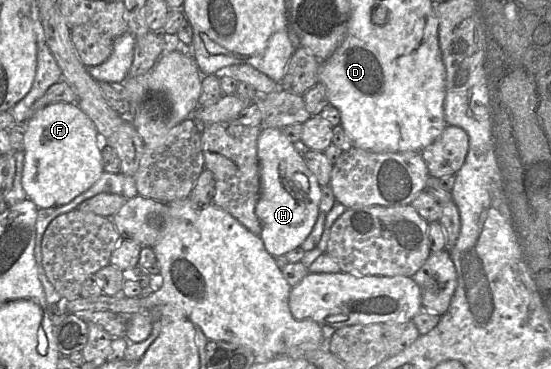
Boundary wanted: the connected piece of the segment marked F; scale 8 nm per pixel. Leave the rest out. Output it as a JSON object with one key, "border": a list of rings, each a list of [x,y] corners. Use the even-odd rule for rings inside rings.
{"border":[[[55,103],[26,121],[22,187],[38,209],[64,206],[89,190],[104,173],[103,141],[77,104]]]}

